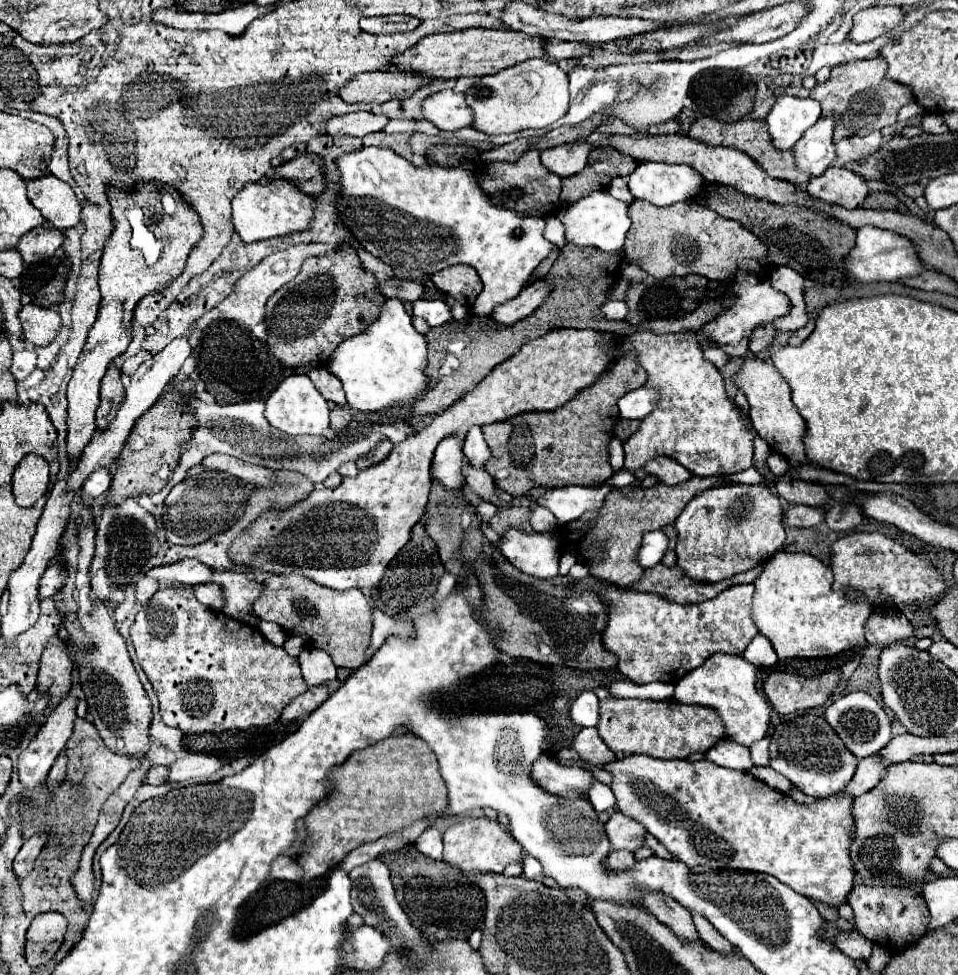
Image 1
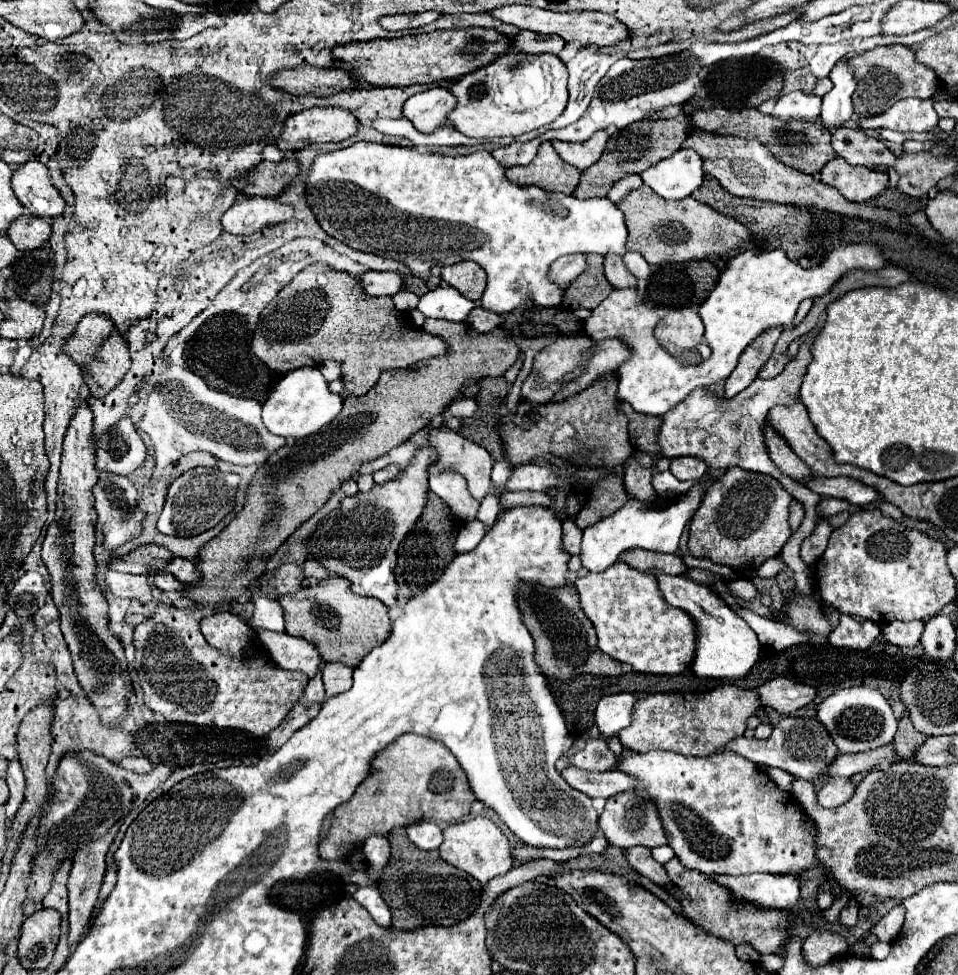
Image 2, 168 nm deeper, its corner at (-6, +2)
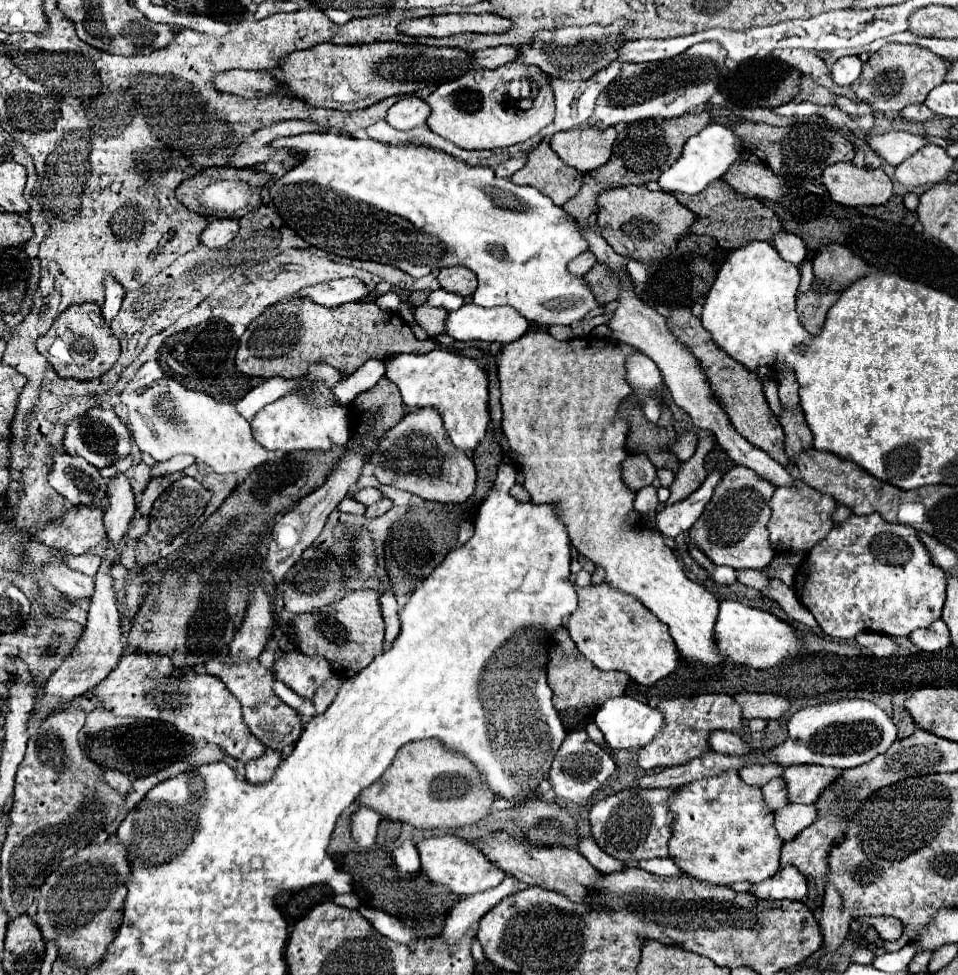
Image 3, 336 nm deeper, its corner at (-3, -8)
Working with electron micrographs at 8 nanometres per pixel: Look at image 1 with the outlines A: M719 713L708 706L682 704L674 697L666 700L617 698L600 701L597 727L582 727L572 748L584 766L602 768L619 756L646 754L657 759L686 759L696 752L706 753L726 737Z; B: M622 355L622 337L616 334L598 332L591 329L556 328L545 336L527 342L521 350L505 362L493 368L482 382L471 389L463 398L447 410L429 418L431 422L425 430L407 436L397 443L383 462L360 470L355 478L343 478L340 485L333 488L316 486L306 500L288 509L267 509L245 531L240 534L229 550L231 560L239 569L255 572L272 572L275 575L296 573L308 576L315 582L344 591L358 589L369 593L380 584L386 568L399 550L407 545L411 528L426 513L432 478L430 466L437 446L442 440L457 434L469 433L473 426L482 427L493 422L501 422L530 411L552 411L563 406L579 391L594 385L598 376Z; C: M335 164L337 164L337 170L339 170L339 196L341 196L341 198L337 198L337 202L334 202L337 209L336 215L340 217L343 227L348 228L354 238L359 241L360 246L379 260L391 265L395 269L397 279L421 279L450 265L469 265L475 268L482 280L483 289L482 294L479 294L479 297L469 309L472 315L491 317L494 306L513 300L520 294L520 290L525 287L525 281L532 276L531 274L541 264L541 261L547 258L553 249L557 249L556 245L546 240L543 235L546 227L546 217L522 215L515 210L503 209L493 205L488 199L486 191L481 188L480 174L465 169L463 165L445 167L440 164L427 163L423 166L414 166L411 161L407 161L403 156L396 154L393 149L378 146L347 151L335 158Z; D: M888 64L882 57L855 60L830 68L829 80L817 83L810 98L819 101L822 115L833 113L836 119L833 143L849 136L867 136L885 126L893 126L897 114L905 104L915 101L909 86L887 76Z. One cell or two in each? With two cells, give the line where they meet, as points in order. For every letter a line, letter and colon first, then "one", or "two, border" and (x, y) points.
A: two, border (597, 727), (597, 733), (602, 741), (618, 756)
B: one
C: one
D: one

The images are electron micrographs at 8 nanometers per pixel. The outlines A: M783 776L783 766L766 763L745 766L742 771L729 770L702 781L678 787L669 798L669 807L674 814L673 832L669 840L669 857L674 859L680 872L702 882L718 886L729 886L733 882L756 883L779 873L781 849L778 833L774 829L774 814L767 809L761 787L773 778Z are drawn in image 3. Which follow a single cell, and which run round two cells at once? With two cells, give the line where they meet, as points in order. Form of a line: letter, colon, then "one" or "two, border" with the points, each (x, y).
A: two, border (739, 771), (738, 776), (744, 782), (760, 787)

